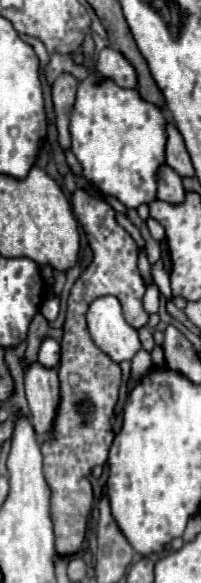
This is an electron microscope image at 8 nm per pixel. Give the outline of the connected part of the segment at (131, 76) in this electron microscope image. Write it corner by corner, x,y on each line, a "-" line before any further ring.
106,47
100,51
96,65
98,65
100,75
116,81
116,85
120,85
120,87
134,89
138,85
138,77
136,77
134,67
126,61
126,57
122,53
118,53
112,47

